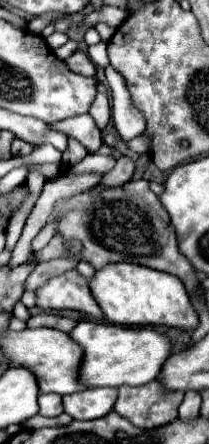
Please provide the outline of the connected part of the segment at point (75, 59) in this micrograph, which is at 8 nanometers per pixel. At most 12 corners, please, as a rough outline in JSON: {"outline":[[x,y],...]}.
{"outline":[[81,51],[65,63],[69,69],[87,77],[95,75],[95,65]]}

